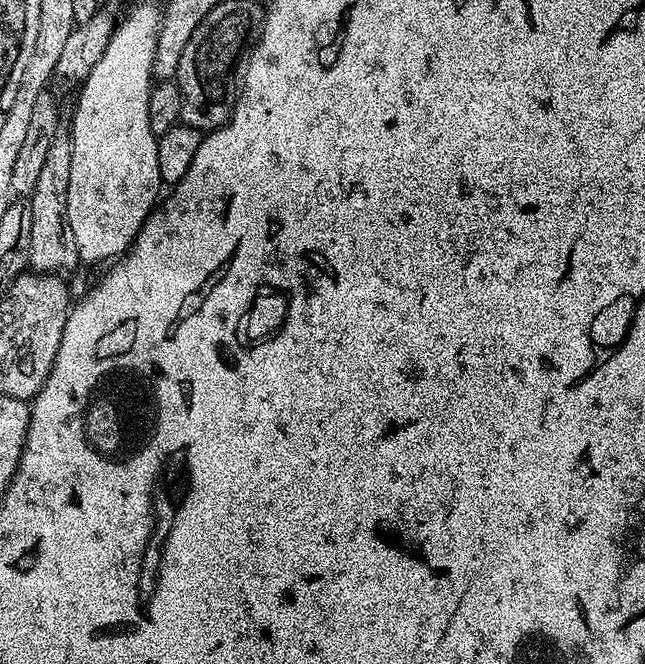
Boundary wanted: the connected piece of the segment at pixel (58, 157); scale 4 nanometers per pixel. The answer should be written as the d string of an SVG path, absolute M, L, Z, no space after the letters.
M61 134L54 138L54 146L50 146L46 163L38 177L38 186L34 186L30 197L30 254L28 262L31 271L41 274L65 274L75 264L81 263L80 251L74 242L74 234L70 231L68 221L68 195L70 194L70 162L72 161L72 141Z

